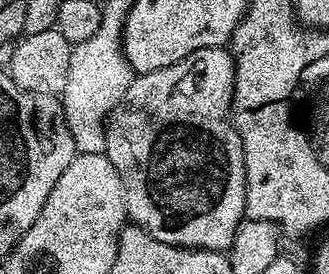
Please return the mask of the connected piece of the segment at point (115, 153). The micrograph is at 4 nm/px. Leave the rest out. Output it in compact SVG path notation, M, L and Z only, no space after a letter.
M221 46L201 48L197 52L185 56L185 60L177 60L177 64L169 64L165 68L157 68L157 72L132 77L125 96L107 117L107 148L105 153L107 159L113 164L113 168L117 168L117 176L121 176L127 217L134 225L139 226L145 232L149 232L149 236L153 236L165 244L187 246L190 250L222 250L226 252L231 249L233 236L238 232L247 212L243 145L231 119L234 86L235 62L231 50Z

